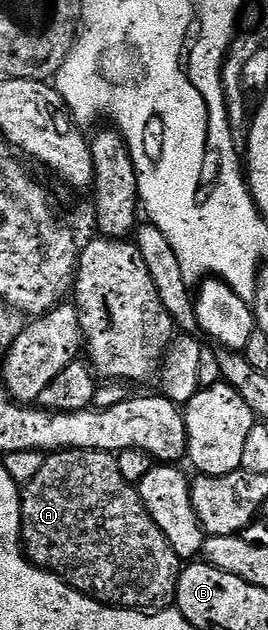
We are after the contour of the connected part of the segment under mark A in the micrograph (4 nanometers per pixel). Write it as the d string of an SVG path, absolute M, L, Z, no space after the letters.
M64 449L48 454L37 475L22 488L19 517L21 520L21 542L27 558L35 566L59 576L73 589L80 591L82 595L88 595L89 598L95 599L99 603L106 603L108 607L126 607L128 609L163 609L174 600L175 591L179 588L179 572L181 570L179 555L173 549L173 545L169 545L165 533L161 533L157 521L153 521L153 517L145 509L138 486L125 481L125 477L121 477L121 469L117 469L117 458L112 452Z

